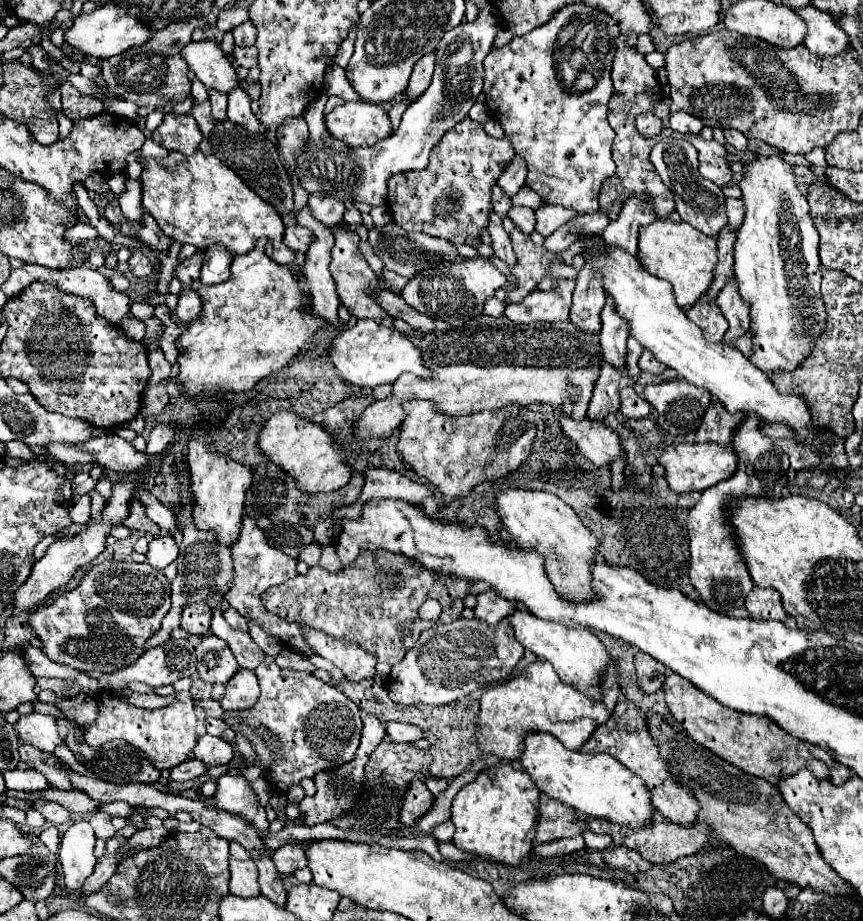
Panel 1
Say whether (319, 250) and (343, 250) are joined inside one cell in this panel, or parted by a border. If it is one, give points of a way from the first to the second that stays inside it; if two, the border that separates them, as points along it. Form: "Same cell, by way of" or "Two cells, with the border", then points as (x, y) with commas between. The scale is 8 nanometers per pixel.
Two cells, with the border (332, 227), (334, 246), (331, 250), (332, 260), (329, 270), (336, 282), (340, 303)

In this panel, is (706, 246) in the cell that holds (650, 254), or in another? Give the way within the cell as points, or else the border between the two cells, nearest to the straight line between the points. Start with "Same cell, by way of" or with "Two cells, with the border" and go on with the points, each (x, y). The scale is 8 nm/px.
Same cell, by way of (654, 253)

